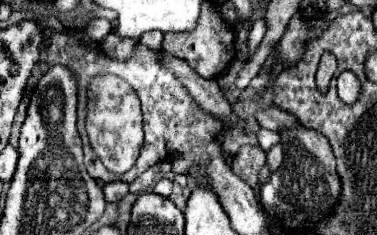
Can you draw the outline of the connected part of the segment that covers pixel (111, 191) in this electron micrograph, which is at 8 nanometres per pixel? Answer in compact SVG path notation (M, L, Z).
M118 180L104 186L104 196L108 202L120 202L126 194L128 194L128 184L120 184Z

